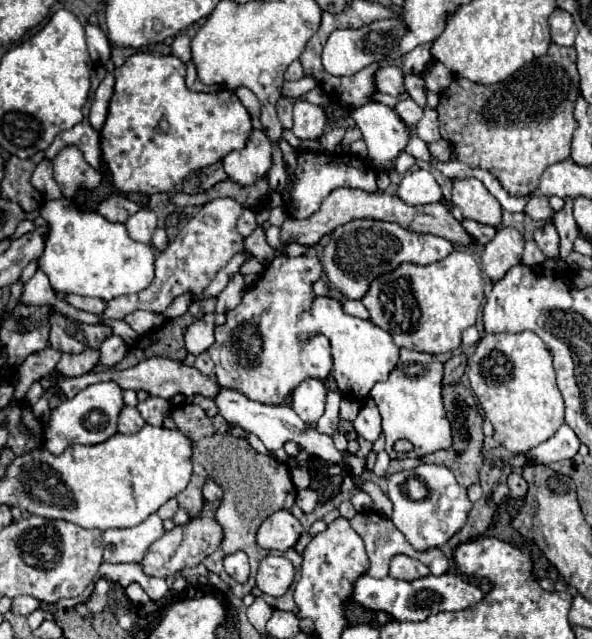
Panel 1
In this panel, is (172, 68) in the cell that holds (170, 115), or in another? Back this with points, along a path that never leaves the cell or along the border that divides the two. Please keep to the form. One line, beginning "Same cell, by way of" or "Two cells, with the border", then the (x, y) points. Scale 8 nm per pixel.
Same cell, by way of (170, 114), (157, 86)

